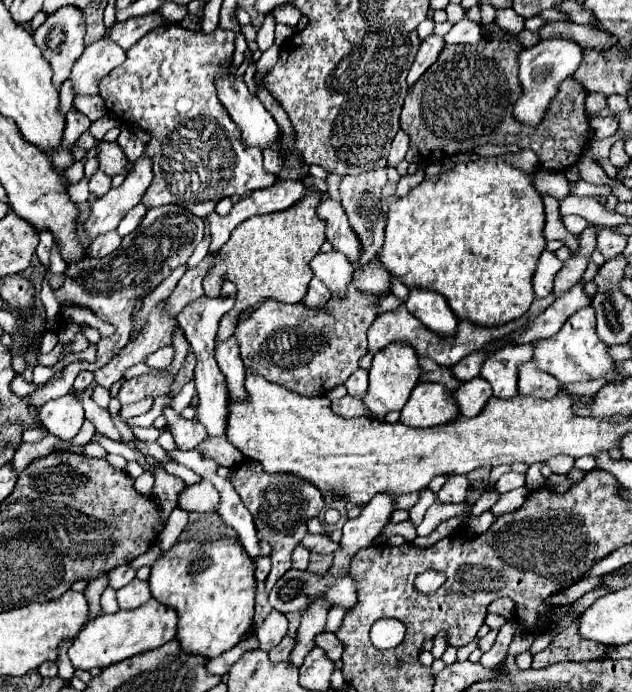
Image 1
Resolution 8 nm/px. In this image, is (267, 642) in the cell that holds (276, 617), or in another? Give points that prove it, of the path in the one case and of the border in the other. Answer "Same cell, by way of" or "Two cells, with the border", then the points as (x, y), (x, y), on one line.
Same cell, by way of (266, 630)

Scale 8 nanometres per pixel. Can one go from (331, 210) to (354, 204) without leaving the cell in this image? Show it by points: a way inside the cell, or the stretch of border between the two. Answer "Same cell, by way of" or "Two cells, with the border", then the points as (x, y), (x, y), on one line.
Two cells, with the border (340, 202), (342, 204), (342, 207), (345, 209), (352, 231), (355, 231), (356, 235), (361, 239), (359, 262), (357, 262), (356, 265)

